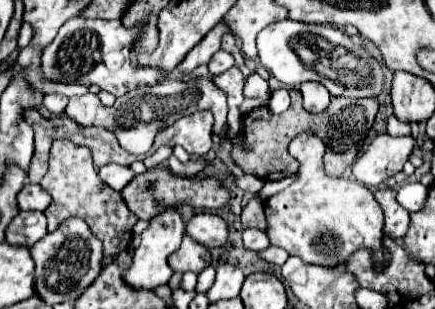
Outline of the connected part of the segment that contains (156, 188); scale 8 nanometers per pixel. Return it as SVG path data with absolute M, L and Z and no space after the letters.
M156 167L150 169L148 173L136 175L124 189L122 189L122 197L128 205L128 209L144 221L150 221L154 215L166 211L166 207L172 205L192 205L192 207L200 207L200 209L220 209L228 203L230 193L224 189L224 185L216 179L216 177L194 177L194 179L180 179L180 177L172 177L164 167Z

